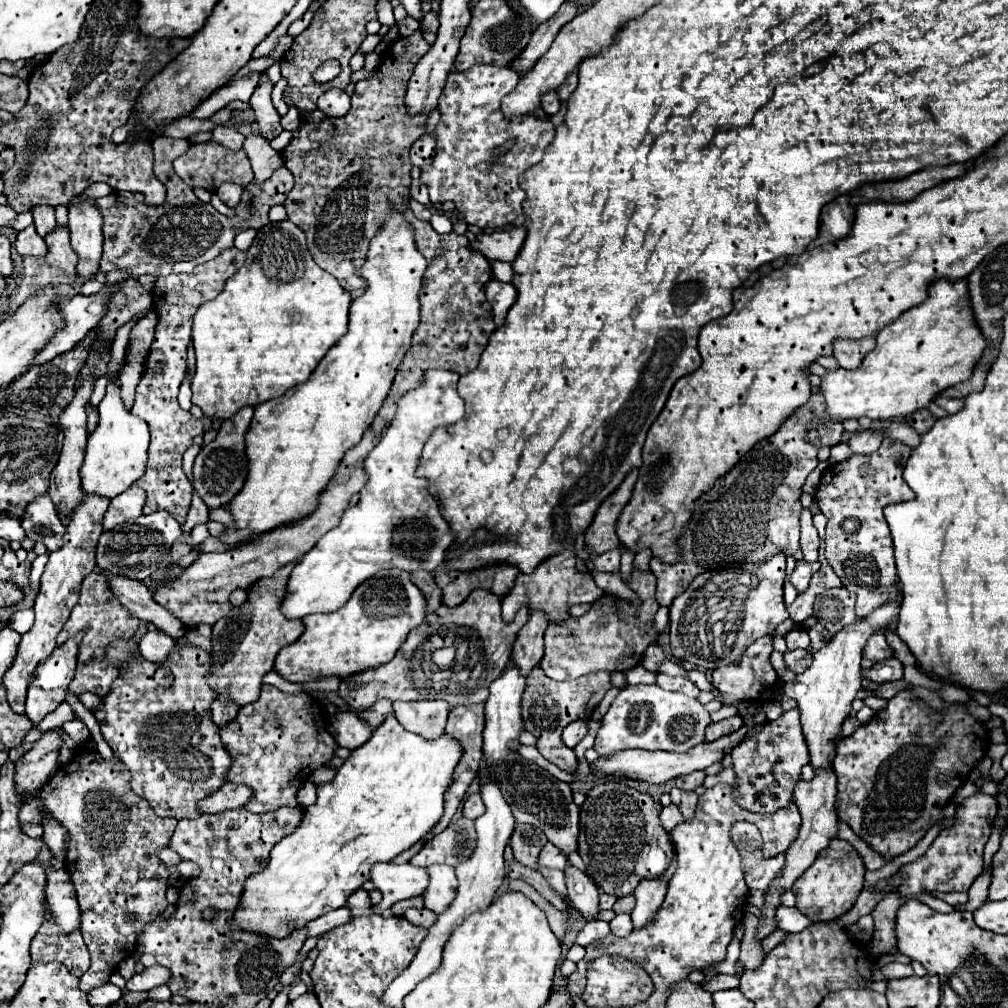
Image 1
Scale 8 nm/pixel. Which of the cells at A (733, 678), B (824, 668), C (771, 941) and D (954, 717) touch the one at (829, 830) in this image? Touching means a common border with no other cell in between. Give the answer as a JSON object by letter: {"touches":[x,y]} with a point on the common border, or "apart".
{"A":"apart","B":{"touches":[821,767]},"C":{"touches":[770,933]},"D":{"touches":[836,791]}}

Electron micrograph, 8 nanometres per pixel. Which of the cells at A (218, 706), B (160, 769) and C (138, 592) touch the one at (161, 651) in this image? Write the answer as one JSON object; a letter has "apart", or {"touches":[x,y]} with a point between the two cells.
{"A":"apart","B":{"touches":[148,660]},"C":{"touches":[166,633]}}

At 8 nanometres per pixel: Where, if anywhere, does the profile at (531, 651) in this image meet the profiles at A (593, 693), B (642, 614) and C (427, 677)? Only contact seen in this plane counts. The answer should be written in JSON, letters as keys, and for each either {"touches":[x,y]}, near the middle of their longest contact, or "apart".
{"A":{"touches":[532,669]},"B":{"touches":[543,643]},"C":{"touches":[517,634]}}

